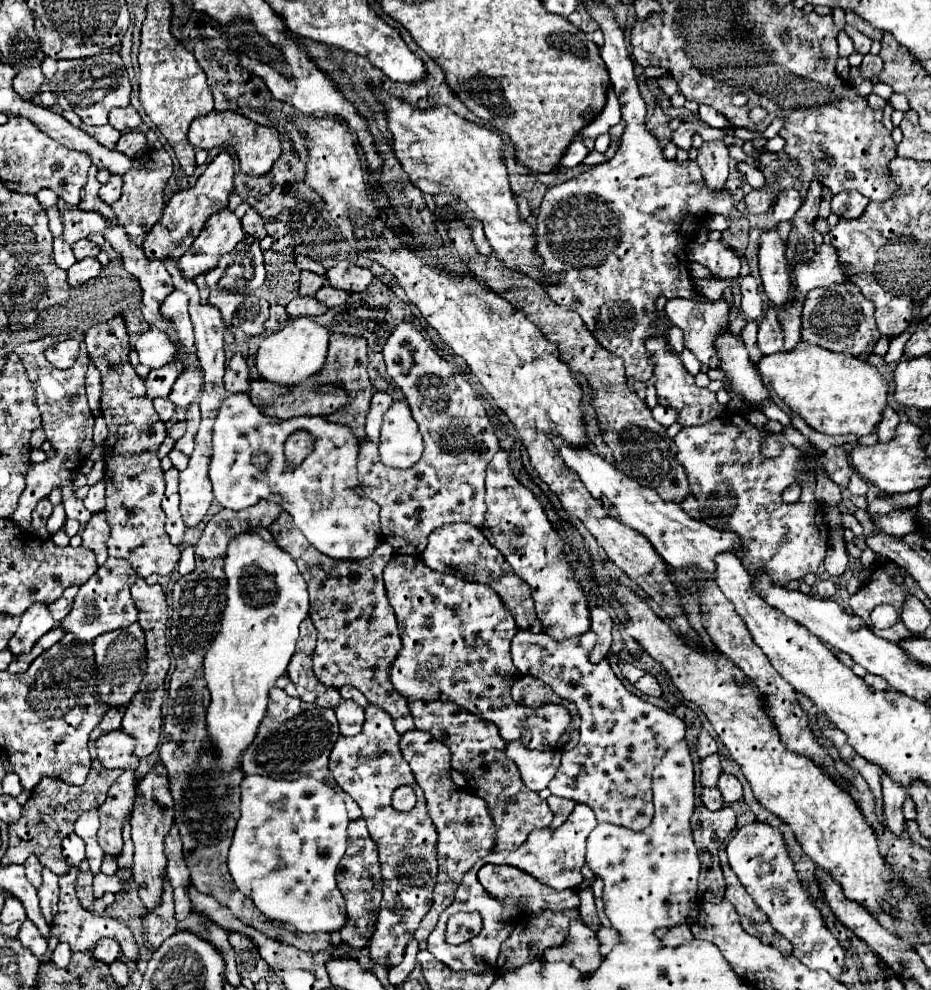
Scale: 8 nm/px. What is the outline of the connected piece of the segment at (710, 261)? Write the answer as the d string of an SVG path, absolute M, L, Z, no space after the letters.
M708 241L704 245L690 243L688 259L702 263L716 279L734 279L740 275L740 259L734 249L726 249L720 241Z

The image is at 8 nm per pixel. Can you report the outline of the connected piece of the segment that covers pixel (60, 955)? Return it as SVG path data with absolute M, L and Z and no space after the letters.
M58 943L58 947L54 949L52 953L52 963L56 963L58 967L66 967L72 959L72 951L70 951L70 945L66 943Z

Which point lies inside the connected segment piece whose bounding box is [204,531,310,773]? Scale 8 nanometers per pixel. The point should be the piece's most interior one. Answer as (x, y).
(266, 598)

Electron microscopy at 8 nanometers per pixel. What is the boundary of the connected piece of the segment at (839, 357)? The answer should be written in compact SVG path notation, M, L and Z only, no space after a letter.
M804 341L790 353L780 351L762 357L758 371L770 379L772 389L794 413L798 413L812 429L826 435L870 435L882 419L882 409L888 405L888 381L874 365L856 359L854 355L832 353Z

